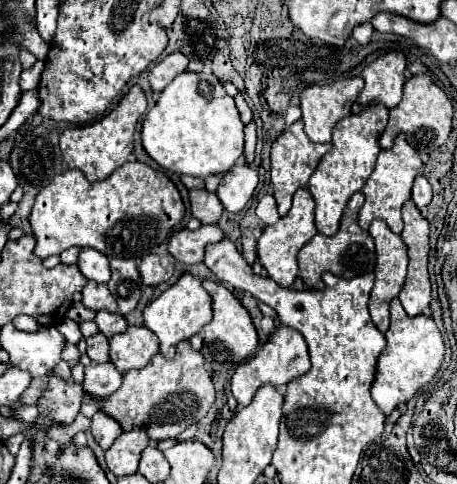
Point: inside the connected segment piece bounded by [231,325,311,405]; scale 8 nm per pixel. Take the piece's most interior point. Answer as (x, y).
(284, 357)

